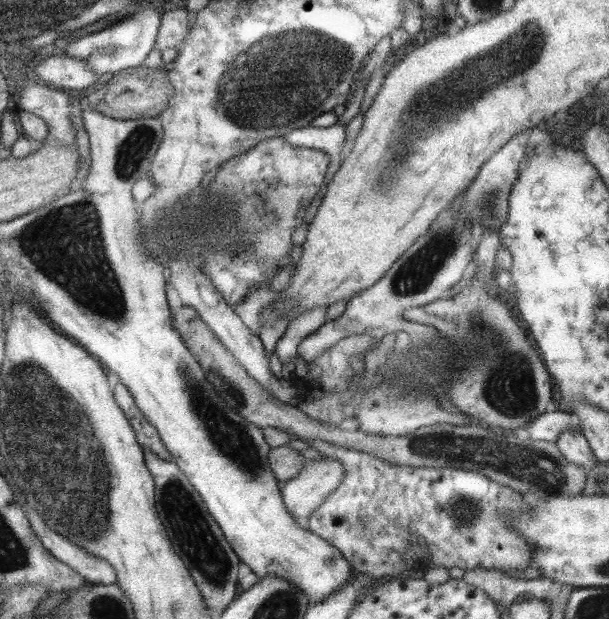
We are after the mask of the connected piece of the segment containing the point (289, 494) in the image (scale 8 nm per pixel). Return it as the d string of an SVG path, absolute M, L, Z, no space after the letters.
M335 458L307 460L290 480L280 485L287 512L306 528L307 516L338 488L344 475L343 464Z

